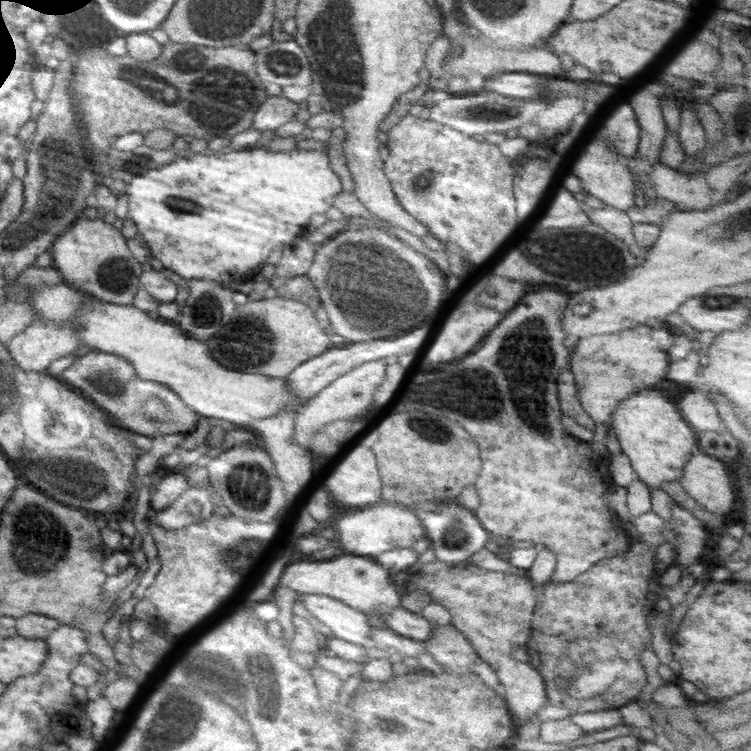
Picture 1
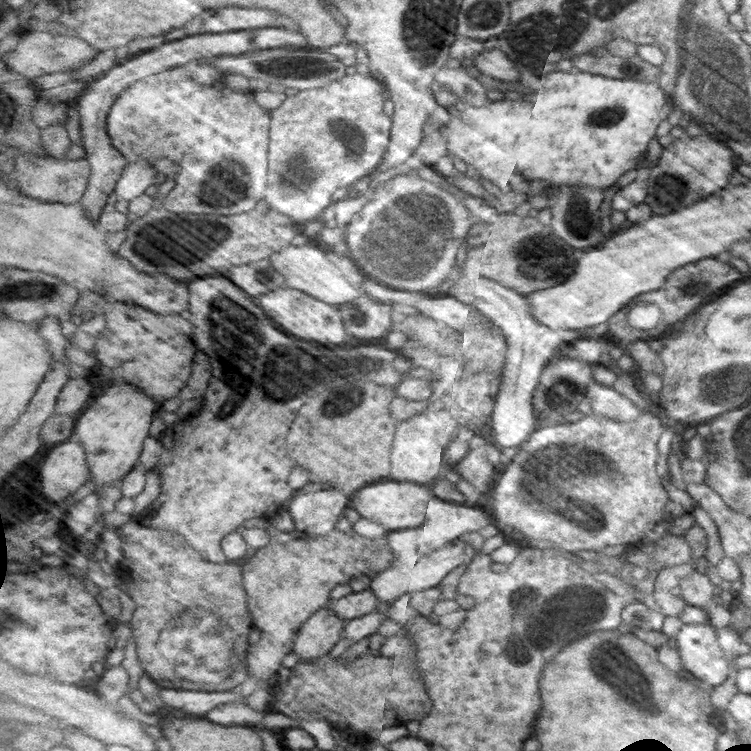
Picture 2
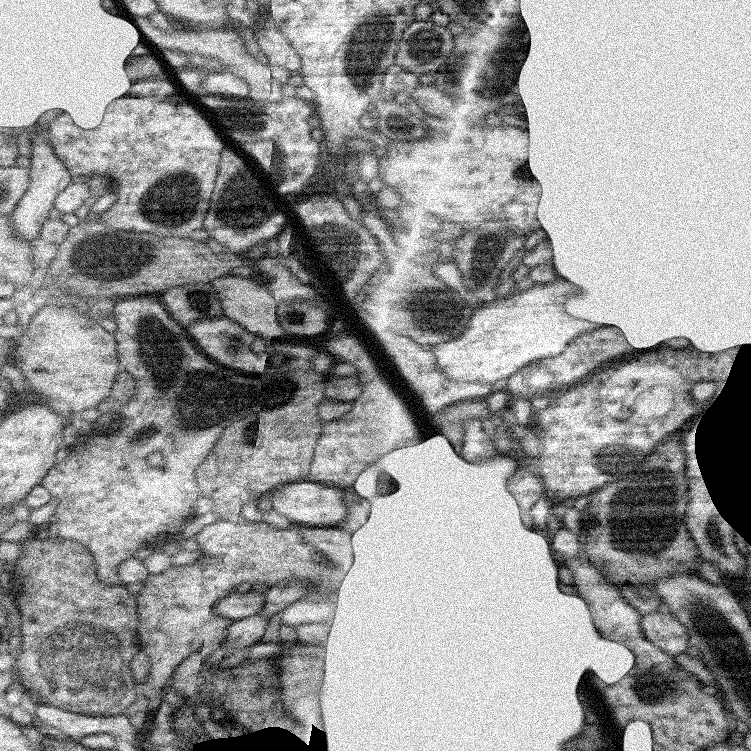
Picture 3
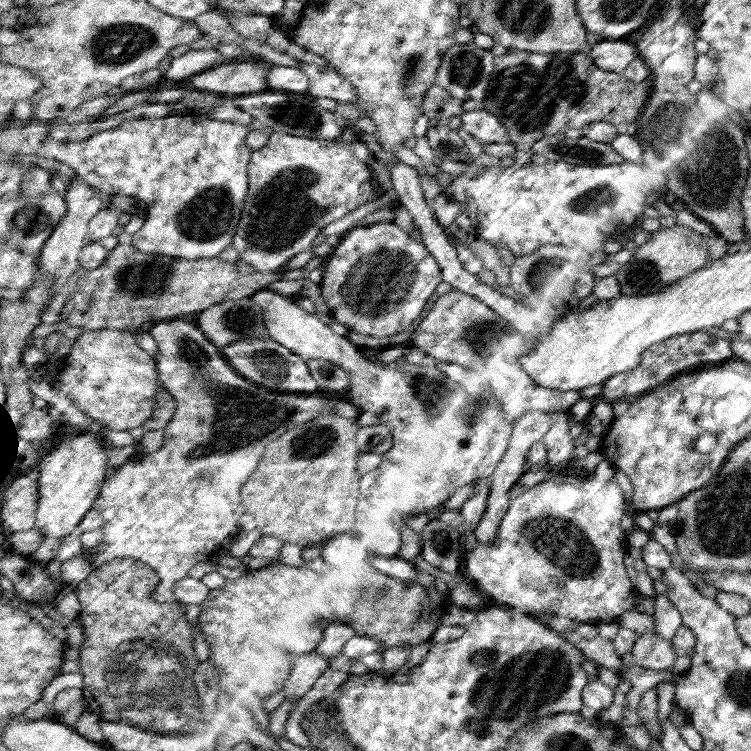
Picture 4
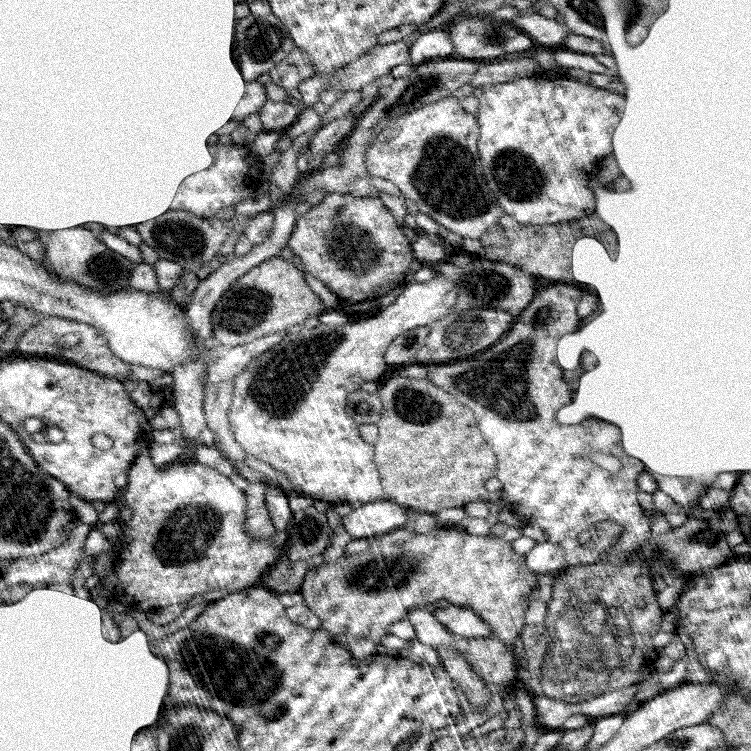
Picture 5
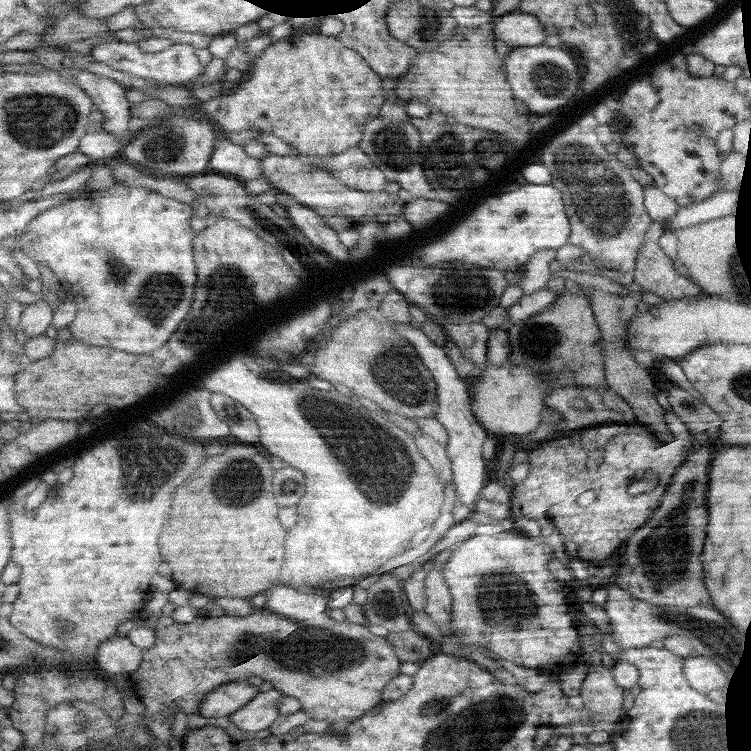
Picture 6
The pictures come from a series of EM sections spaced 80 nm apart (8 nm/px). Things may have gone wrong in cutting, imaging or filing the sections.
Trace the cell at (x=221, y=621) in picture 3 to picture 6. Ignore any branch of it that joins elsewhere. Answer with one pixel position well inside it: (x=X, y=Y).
(x=203, y=748)

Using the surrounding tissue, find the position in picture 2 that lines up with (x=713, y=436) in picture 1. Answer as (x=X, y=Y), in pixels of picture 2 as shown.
(x=59, y=423)

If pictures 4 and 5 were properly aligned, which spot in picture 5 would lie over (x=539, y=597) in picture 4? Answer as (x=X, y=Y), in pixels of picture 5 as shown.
(x=213, y=583)

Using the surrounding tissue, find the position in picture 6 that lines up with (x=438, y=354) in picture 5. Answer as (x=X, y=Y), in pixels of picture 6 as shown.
(x=206, y=426)

